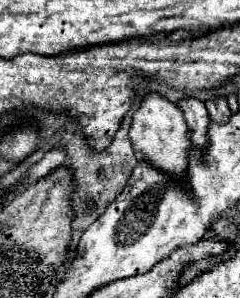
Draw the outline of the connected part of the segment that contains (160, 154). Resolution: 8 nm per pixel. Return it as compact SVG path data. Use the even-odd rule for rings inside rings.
M148 91L140 103L140 107L136 109L134 117L132 117L132 125L130 125L130 139L134 143L134 149L140 149L146 157L146 161L152 161L154 167L158 169L166 169L168 175L180 179L186 171L186 149L190 147L190 139L188 139L188 125L184 121L182 109L168 101L166 97L162 97L160 93L152 93Z

